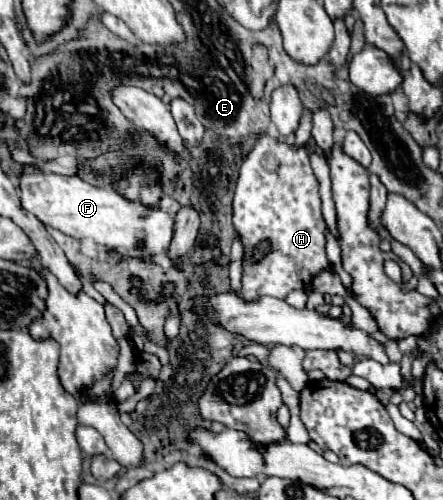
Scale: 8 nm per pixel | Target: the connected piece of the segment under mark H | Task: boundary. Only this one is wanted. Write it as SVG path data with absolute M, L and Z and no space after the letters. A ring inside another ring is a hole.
M260 135L240 167L240 177L238 177L232 209L234 209L234 215L232 215L234 231L244 247L240 295L246 301L258 301L260 297L286 299L286 295L296 289L308 289L312 279L318 273L330 269L330 261L326 257L326 225L320 211L318 179L312 171L310 151L306 145L294 147L294 145L278 141L276 137ZM262 243L266 243L266 249L262 257L254 261L252 257Z

